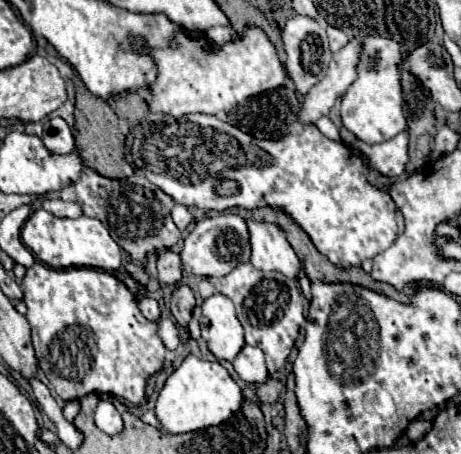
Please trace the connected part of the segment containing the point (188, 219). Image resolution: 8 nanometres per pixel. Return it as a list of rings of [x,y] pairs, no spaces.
[[[177,204],[177,206],[173,208],[173,222],[177,224],[177,228],[179,228],[179,230],[185,230],[185,228],[193,222],[193,216],[189,214],[189,210],[187,210],[185,206]]]

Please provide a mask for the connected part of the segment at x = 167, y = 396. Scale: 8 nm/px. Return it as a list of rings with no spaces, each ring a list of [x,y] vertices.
[[[187,356],[183,364],[171,372],[165,386],[161,388],[155,404],[155,416],[165,432],[183,434],[183,432],[217,426],[229,420],[231,414],[239,412],[241,402],[243,402],[241,388],[235,384],[235,380],[231,380],[229,372],[219,362]]]

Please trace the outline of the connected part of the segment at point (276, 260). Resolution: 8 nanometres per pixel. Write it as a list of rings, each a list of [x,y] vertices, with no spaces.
[[[247,220],[249,234],[251,234],[251,264],[257,270],[277,270],[287,278],[299,280],[301,274],[301,260],[289,246],[285,232],[267,222]]]

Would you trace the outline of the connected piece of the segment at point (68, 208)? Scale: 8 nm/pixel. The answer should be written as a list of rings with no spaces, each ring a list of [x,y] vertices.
[[[59,198],[45,200],[43,208],[49,210],[57,218],[79,218],[83,214],[77,202],[65,202],[65,200],[59,200]]]

